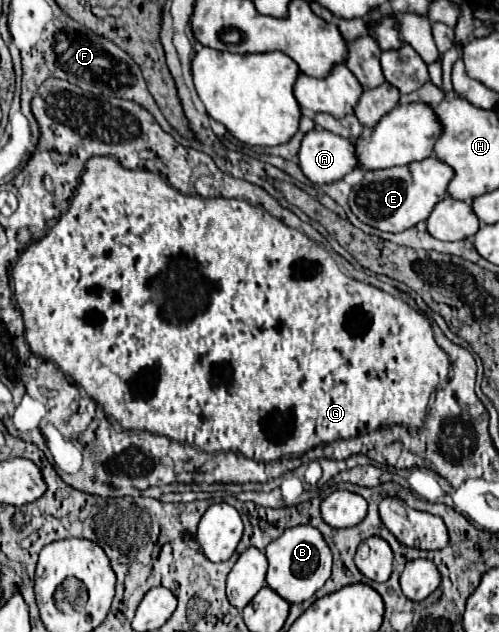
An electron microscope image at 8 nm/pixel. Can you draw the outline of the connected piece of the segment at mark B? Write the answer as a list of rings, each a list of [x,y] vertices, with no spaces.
[[[296,526],[284,530],[280,538],[268,544],[266,556],[270,562],[266,584],[288,604],[300,604],[312,598],[332,574],[332,552],[314,526]]]

